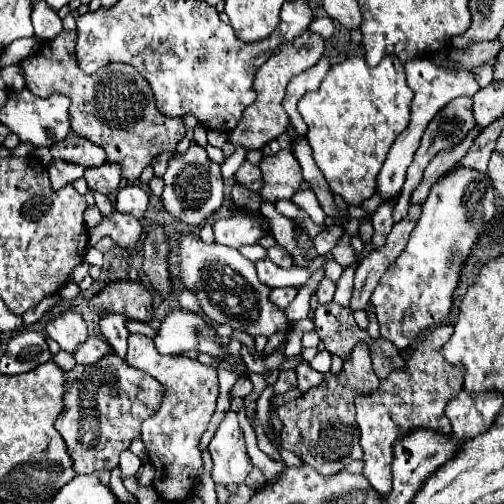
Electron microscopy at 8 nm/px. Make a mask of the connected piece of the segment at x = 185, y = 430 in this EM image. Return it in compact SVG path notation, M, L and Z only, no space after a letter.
M129 335L125 363L149 373L161 385L165 385L165 397L161 401L159 411L147 421L143 421L141 439L155 467L153 489L163 501L183 503L193 495L199 469L203 467L199 443L209 425L211 415L215 413L215 403L219 397L217 369L183 355L161 355L155 349L153 339L145 335Z

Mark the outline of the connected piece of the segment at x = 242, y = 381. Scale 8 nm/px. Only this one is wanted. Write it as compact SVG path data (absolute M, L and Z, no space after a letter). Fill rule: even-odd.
M239 377L237 383L233 385L233 389L229 391L229 397L231 397L231 399L235 399L235 397L245 397L245 395L249 395L251 391L253 391L251 379L249 379L249 377Z

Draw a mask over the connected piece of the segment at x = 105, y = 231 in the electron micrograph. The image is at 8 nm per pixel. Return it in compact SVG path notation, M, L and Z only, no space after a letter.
M117 211L111 217L105 217L95 229L101 231L101 235L109 235L113 243L121 249L133 249L143 231L141 223L135 217L127 217Z

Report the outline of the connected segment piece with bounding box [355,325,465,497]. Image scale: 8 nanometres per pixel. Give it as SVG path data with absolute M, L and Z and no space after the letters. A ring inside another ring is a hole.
M453 325L439 326L429 331L419 343L411 359L403 369L395 369L387 381L381 381L379 389L371 395L355 397L357 407L357 425L361 431L361 449L363 449L363 475L371 487L387 497L391 493L391 463L393 463L393 445L397 439L405 437L413 429L431 429L437 433L451 433L451 425L443 413L445 405L463 389L461 365L451 365L443 359L441 347L451 339Z

